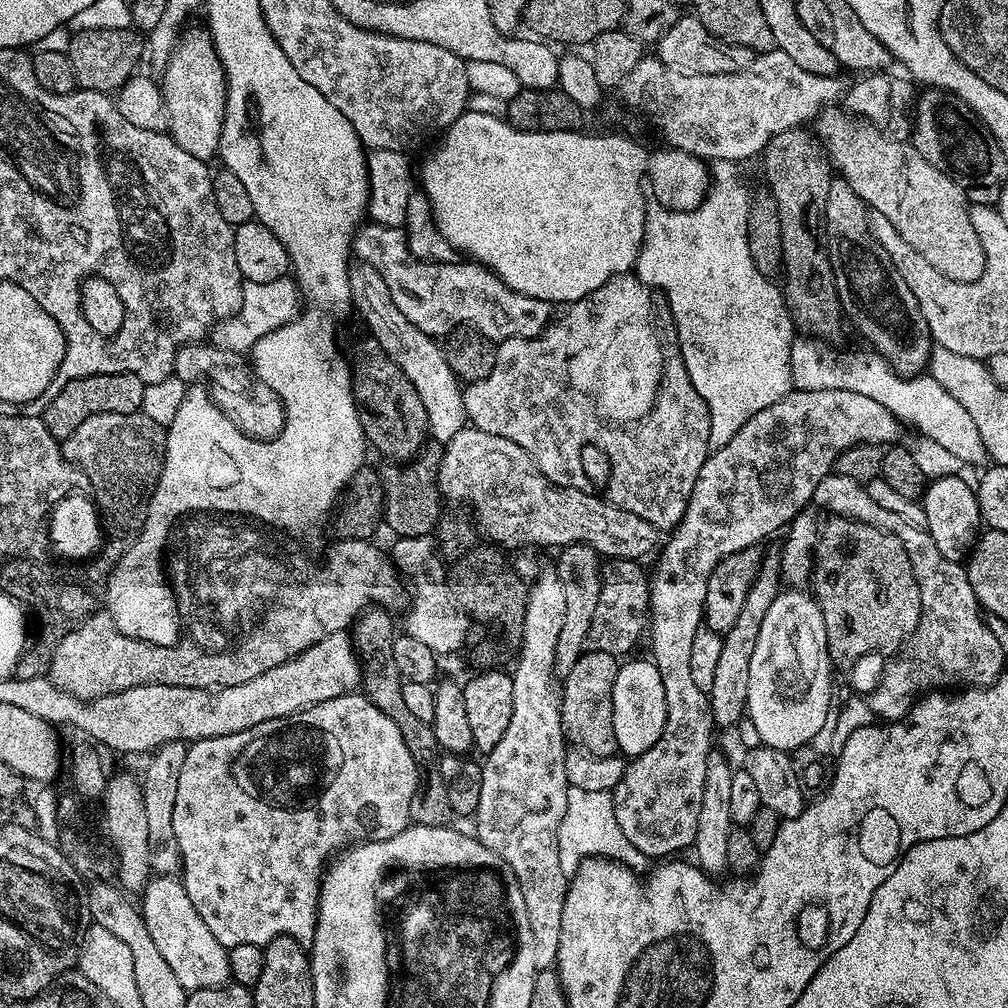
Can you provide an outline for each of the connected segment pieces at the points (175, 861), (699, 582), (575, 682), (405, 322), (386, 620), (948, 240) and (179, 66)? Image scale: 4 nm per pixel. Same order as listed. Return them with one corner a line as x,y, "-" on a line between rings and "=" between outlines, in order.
171,740
151,753
148,765
142,771
146,819
150,829
150,858
152,867
160,874
176,874
181,871
180,847
174,834
174,798
178,798
178,774
182,762
186,762
188,744
183,740
=
793,390
774,402
774,406
766,406
766,410
754,414
754,418
750,418
750,422
746,422
746,426
742,426
742,430
726,446
715,449
706,458
698,474
698,482
694,482
684,517
671,529
669,536
672,537
665,542
664,549
662,544
660,561
650,572
650,659
658,666
658,674
662,674
662,686
666,690
666,726
662,730
662,738
658,738
646,754
625,763
622,782
618,782
618,786
611,791
614,818
618,818
622,834
626,834
626,842
630,842
630,846
634,846
634,850
641,852
645,858
672,858
683,848
691,849
696,843
702,789
706,786
706,758
714,751
714,721
708,693
694,683
690,654
694,654
694,638
704,622
706,582
710,582
714,566
738,550
763,545
763,540
774,535
779,528
780,531
787,529
807,509
804,507
812,504
818,482
833,475
836,460
846,450
858,444
895,445
900,431
900,420
866,394
854,394
854,390
=
585,651
578,658
578,662
574,662
574,670
570,670
568,675
563,677
560,713
564,738
571,747
581,748
599,756
617,755
612,695
614,694
614,678
619,669
617,657
605,652
=
356,262
350,268
352,274
352,302
355,311
360,311
360,316
364,319
364,324
369,328
371,339
378,342
378,346
382,346
382,350
386,350
386,354
390,354
390,358
402,370
402,374
406,374
406,378
410,378
410,382
414,382
414,390
418,390
418,398
422,398
422,406
426,406
426,418
428,419
428,434
433,441
446,442
450,438
454,438
454,434
458,434
466,426
468,415
464,409
464,388
461,381
456,379
454,370
450,370
450,366
444,357
444,349
433,337
418,330
414,323
398,310
398,307
391,301
390,291
386,288
382,275
374,270
374,266
=
372,606
356,617
350,628
353,645
362,657
362,688
369,700
378,706
402,730
402,742
406,742
406,750
417,758
423,756
435,757
438,752
438,745
434,738
434,730
431,724
421,722
402,699
402,686
405,681
401,680
398,674
398,666
392,661
392,620
384,613
385,609
380,606
=
840,106
824,109
814,121
814,132
837,173
862,198
871,211
882,214
890,226
946,278
969,284
982,278
986,254
970,222
970,201
947,171
930,166
911,143
903,144
853,116
=
207,27
191,28
181,35
180,43
169,56
168,63
163,65
164,108
168,112
167,131
172,140
178,142
186,154
194,154
194,158
208,162
220,151
220,127
224,121
228,81

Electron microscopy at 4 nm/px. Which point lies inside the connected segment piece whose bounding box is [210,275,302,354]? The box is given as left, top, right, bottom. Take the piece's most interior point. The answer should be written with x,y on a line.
266,306

